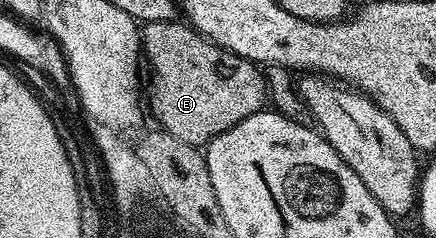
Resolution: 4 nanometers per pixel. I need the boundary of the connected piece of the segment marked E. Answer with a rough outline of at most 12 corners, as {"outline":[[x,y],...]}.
{"outline":[[180,19],[140,29],[147,108],[208,145],[267,104],[265,73]]}

